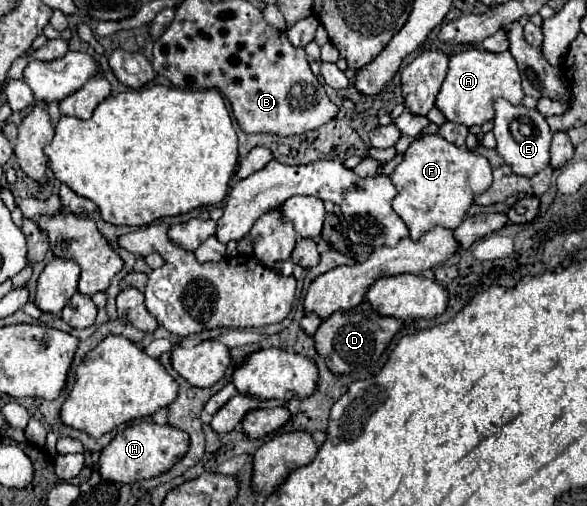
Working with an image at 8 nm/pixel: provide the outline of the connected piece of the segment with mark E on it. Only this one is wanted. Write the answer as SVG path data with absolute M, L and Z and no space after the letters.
M496 100L494 104L496 116L494 116L494 136L496 136L496 150L504 158L504 162L512 168L518 176L534 176L540 170L544 170L550 164L550 140L552 132L548 128L546 118L536 108L526 106L512 106L506 100Z

